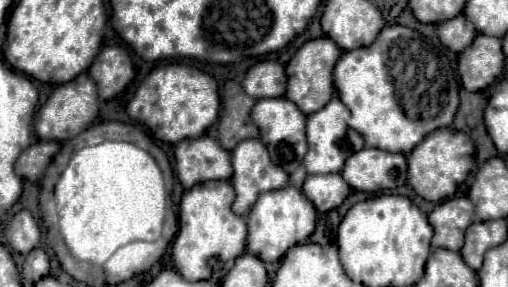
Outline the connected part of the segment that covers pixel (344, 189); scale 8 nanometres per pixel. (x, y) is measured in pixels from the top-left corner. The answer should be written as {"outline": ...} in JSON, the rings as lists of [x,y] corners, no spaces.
{"outline":[[[327,173],[327,175],[307,175],[303,183],[303,193],[313,201],[315,209],[325,213],[343,203],[343,199],[349,195],[351,187],[345,185],[343,177],[339,173]]]}

